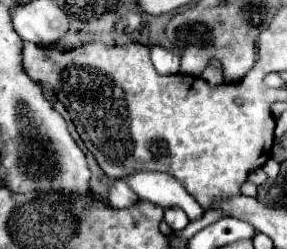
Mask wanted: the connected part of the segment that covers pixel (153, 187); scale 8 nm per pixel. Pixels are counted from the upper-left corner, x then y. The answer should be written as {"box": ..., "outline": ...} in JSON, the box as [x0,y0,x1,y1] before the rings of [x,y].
{"box":[127,171,205,221],"outline":[[[137,171],[127,177],[129,187],[139,195],[143,201],[151,201],[163,209],[179,207],[187,213],[189,221],[197,221],[203,217],[205,209],[197,203],[193,195],[169,173],[151,173],[151,171]]]}

